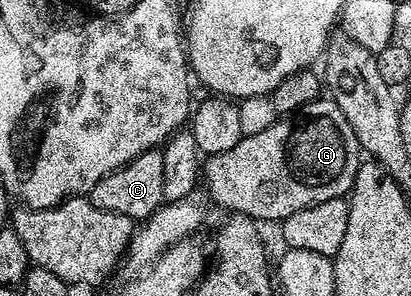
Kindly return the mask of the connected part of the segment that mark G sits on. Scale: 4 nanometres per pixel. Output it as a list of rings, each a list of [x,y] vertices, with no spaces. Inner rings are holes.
[[[320,97],[314,99],[312,103],[305,105],[300,111],[290,117],[276,118],[275,123],[269,125],[269,129],[264,129],[262,133],[244,135],[241,141],[237,141],[237,145],[233,145],[233,149],[225,149],[225,153],[206,156],[205,187],[207,183],[207,191],[211,194],[212,201],[217,206],[224,207],[224,212],[248,215],[250,219],[256,221],[264,221],[263,219],[282,221],[289,218],[293,213],[297,213],[297,209],[309,209],[309,205],[321,205],[321,201],[333,201],[334,199],[344,198],[350,192],[351,186],[355,184],[360,162],[361,148],[357,137],[353,133],[353,129],[349,126],[349,121],[345,121],[345,113],[341,113],[341,109],[337,109],[337,105],[330,97]]]

